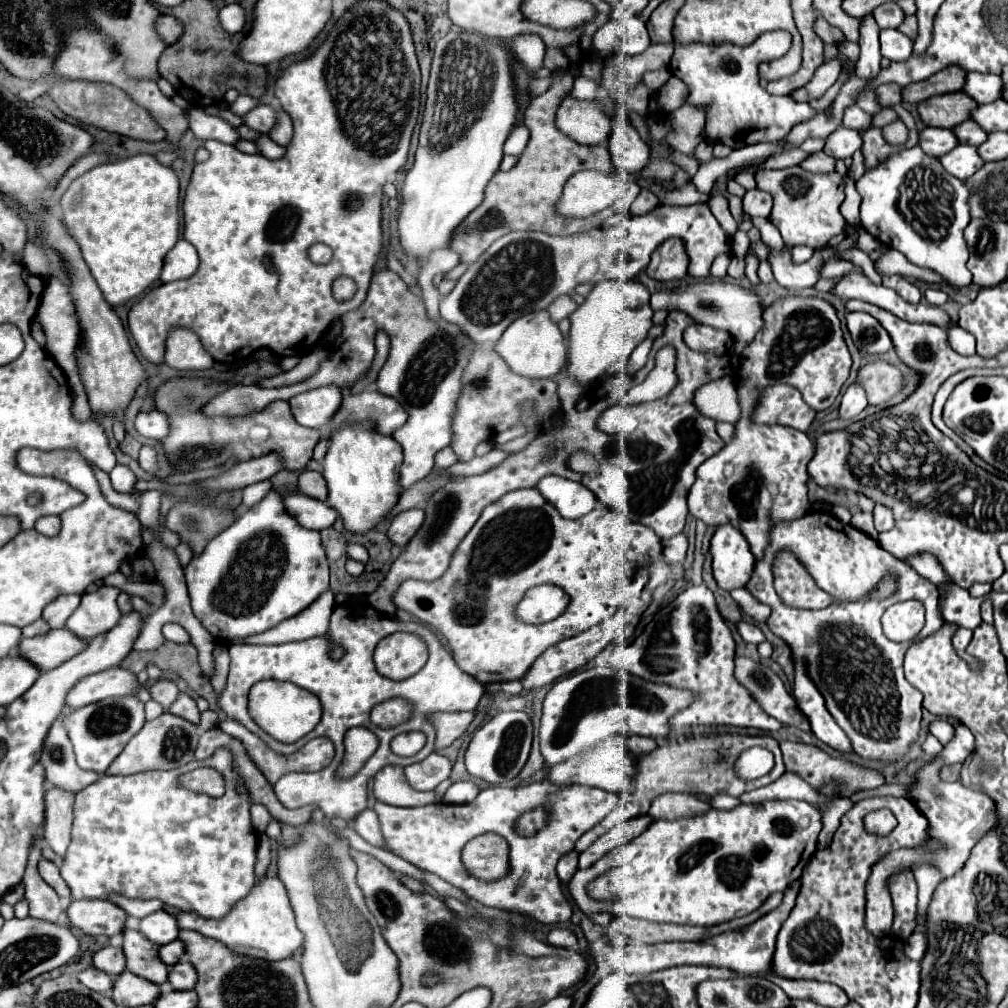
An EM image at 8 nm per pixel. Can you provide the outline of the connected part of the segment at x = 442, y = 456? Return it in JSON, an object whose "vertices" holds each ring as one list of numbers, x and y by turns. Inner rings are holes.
{"vertices":[[451,447,441,449,441,453,437,453,437,457,435,457,435,467,441,467,441,469,447,469,447,467,451,467,455,463,457,463,457,455,453,453]]}

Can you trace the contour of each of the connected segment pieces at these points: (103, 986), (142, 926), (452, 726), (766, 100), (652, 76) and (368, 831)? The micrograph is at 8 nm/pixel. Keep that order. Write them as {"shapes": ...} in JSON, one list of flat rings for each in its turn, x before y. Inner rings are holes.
{"shapes":[[[87,969,87,971,79,973,77,977,79,977,79,981,81,981,85,987,89,987,89,989,93,989,93,991,97,991,97,993,103,993,103,995,109,995,109,993,111,993,113,981,115,981,115,977,103,973,103,971,99,971,99,969]],[[155,911,143,917,139,923,139,931,157,945,167,945,179,937,177,919,173,919,173,915,169,915,167,911]],[[464,711,456,713,435,713,431,717,435,729,437,729,437,741,435,747,443,749,447,745,451,745,457,737,463,735,463,731,467,729,467,725,473,721,475,711]],[[771,31,759,35,751,45,739,47,733,43,717,43,717,45,705,45,705,43,673,43,675,51,669,63,671,73,679,73,679,77,689,87,687,103,695,105,707,105,707,139,709,141,721,141,727,133,741,131,741,139,745,145,749,145,753,139,757,141,777,141,783,139,793,125,807,121,815,115,815,111,809,107,809,103,797,103,791,97,775,97,769,95,759,85,759,63,771,61,775,57,781,57,785,49,789,49,791,37,789,33]],[[665,69,646,72,643,79,645,79,645,83,647,83,651,89,657,91,670,77,669,70]],[[365,809,363,813,359,813,357,819,353,821,353,829,355,829,367,843,371,843,373,847,383,849,385,841,383,841,383,835,381,835,381,827,379,827,379,821,377,821,377,813,375,813,373,809]]]}

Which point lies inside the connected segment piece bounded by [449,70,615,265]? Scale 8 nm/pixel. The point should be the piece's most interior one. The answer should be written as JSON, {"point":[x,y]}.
{"point":[524,199]}

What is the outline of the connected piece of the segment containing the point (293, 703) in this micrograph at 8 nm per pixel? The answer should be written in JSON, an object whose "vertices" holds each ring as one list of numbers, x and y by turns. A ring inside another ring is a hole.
{"vertices":[[261,681,253,685,249,692,248,711,264,731,285,743,293,743,307,735,321,717,321,705,313,693,281,681]]}

